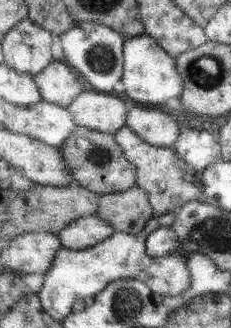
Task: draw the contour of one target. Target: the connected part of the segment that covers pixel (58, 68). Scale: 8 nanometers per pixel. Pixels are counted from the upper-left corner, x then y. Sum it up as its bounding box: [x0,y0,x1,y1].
[33,60,87,107]

